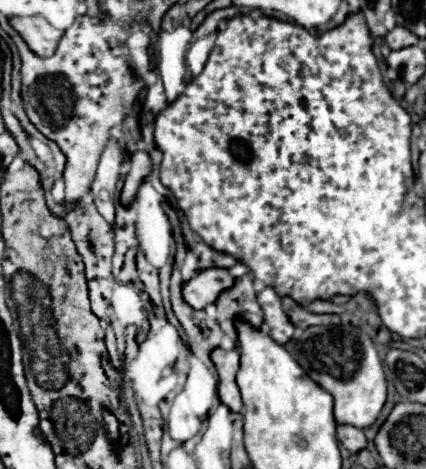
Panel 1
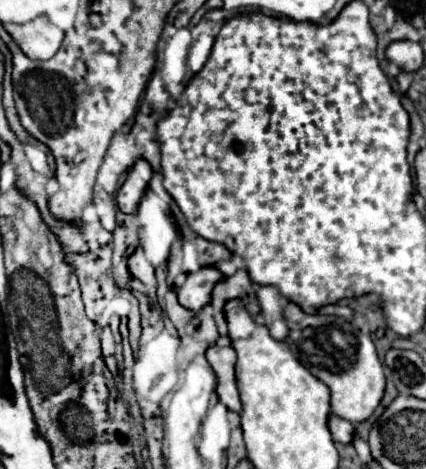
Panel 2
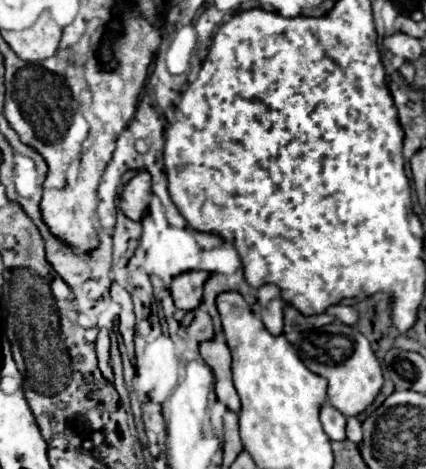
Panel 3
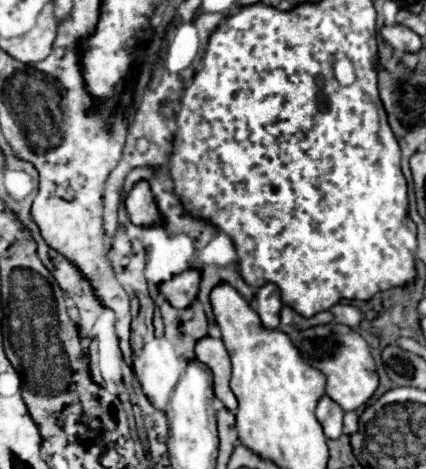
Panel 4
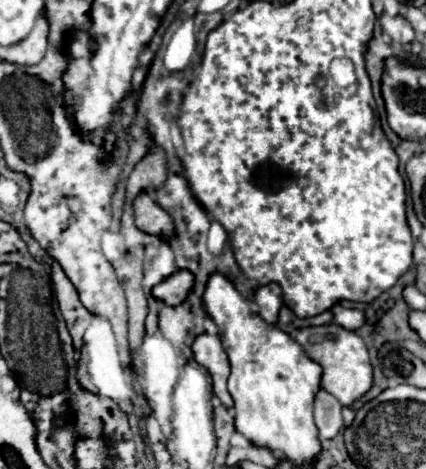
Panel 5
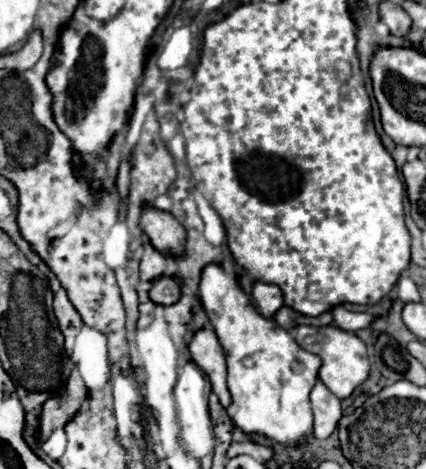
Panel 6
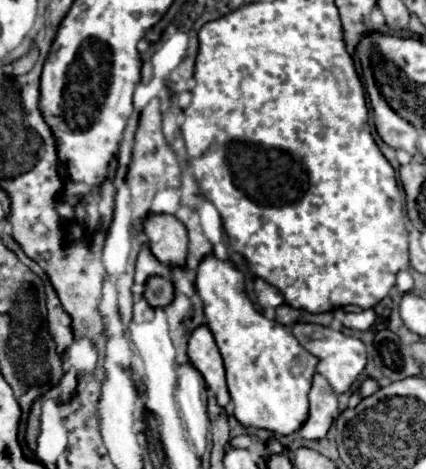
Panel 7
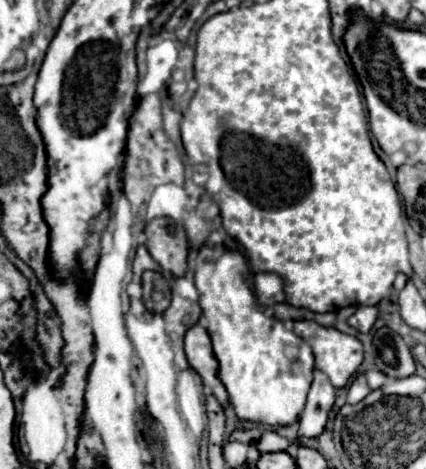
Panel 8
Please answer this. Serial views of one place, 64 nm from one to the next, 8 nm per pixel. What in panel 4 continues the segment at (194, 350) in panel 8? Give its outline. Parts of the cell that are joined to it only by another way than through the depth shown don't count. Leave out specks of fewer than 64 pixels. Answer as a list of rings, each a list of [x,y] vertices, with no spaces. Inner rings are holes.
[[[204,336],[196,342],[196,358],[206,364],[214,374],[214,394],[228,410],[236,410],[238,402],[228,386],[230,382],[230,356],[220,338]]]

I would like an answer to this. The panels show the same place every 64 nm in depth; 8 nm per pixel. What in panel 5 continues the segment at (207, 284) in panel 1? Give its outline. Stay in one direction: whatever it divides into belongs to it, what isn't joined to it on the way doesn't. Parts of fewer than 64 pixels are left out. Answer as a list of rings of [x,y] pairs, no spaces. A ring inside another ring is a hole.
[[[178,270],[166,280],[162,280],[160,284],[156,284],[152,288],[152,296],[168,306],[178,306],[186,300],[192,284],[194,284],[194,276],[188,270]]]

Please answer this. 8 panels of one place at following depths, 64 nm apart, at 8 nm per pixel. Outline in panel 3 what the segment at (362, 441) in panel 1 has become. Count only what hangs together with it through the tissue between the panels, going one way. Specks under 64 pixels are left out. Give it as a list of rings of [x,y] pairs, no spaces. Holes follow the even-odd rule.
[[[324,404],[320,408],[320,422],[330,440],[346,440],[346,432],[344,432],[346,416],[336,412],[336,408],[332,408],[330,404]]]

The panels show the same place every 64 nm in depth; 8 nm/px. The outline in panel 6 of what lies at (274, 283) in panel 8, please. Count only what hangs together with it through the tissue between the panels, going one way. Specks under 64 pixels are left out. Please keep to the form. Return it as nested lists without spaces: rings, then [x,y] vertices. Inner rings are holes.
[[[264,282],[254,284],[252,298],[254,298],[254,304],[256,304],[256,308],[258,308],[258,312],[262,316],[276,314],[284,304],[282,290],[278,286],[274,286],[274,284],[264,284]]]

